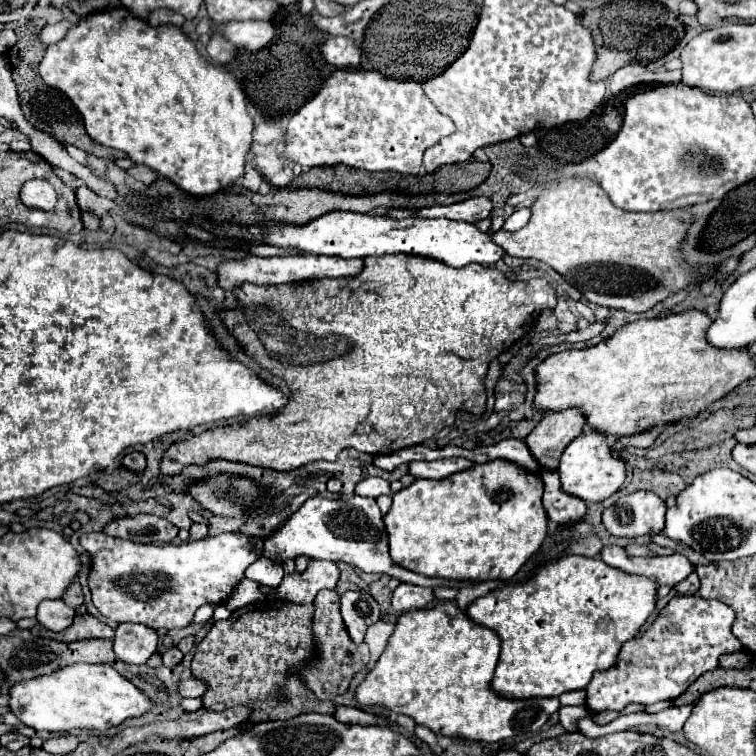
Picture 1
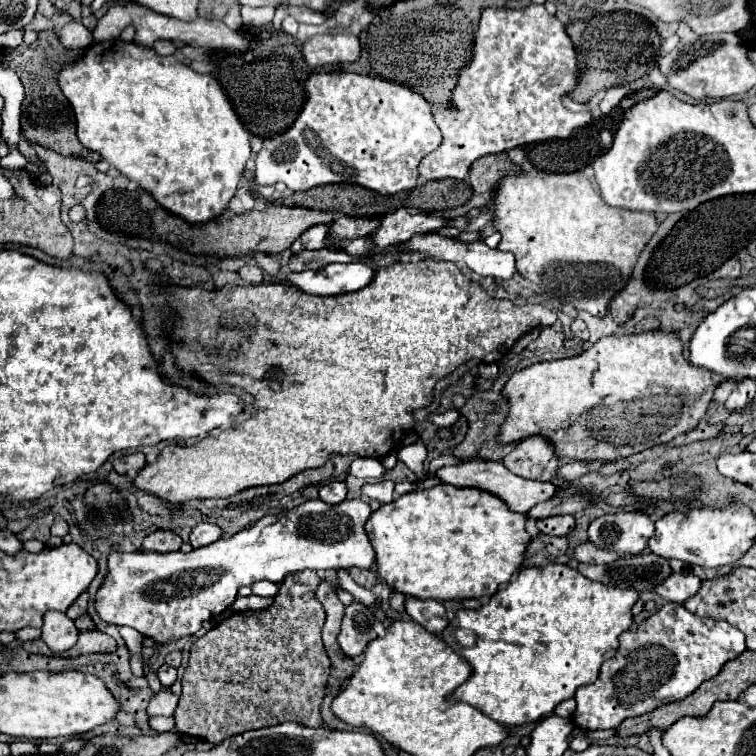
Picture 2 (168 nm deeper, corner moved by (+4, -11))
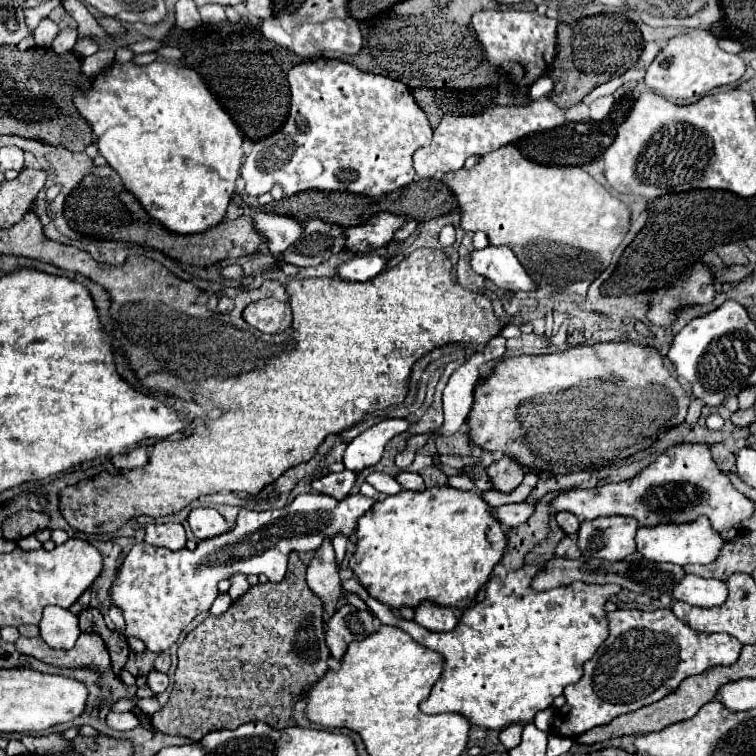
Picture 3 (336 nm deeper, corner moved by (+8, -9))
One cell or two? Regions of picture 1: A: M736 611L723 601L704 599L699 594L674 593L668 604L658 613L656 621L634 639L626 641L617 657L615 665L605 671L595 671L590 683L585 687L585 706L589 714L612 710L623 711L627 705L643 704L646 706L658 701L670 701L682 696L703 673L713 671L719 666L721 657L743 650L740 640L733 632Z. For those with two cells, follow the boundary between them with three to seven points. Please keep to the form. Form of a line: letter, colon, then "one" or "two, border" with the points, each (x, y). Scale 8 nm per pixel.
A: one

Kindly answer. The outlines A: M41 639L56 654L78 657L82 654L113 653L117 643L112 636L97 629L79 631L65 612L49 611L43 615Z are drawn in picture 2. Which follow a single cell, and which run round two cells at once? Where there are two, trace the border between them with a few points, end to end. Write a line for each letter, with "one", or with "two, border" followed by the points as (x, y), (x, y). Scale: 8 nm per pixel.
A: two, border (79, 631), (73, 645), (61, 653)

